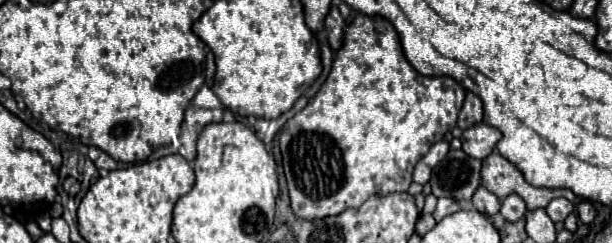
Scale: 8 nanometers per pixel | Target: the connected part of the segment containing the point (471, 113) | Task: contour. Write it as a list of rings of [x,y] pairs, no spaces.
[[[467,91],[465,103],[463,103],[461,111],[459,111],[457,125],[461,129],[469,129],[469,125],[477,125],[477,121],[483,121],[483,103],[475,93]]]

